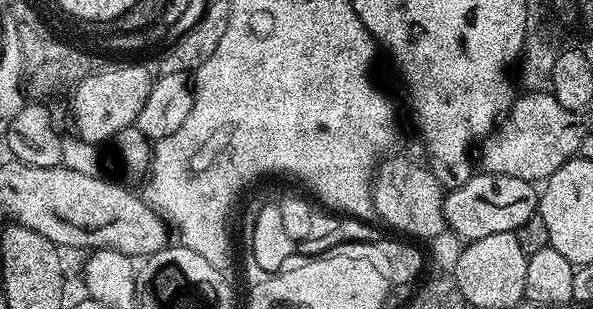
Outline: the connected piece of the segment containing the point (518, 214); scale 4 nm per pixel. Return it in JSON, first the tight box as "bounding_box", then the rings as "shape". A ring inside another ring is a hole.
{"bounding_box":[444,173,538,242],"shape":[[[473,173],[462,188],[454,188],[444,195],[444,220],[449,231],[461,240],[473,242],[494,232],[516,232],[527,224],[538,210],[538,190],[533,183],[514,176]]]}

